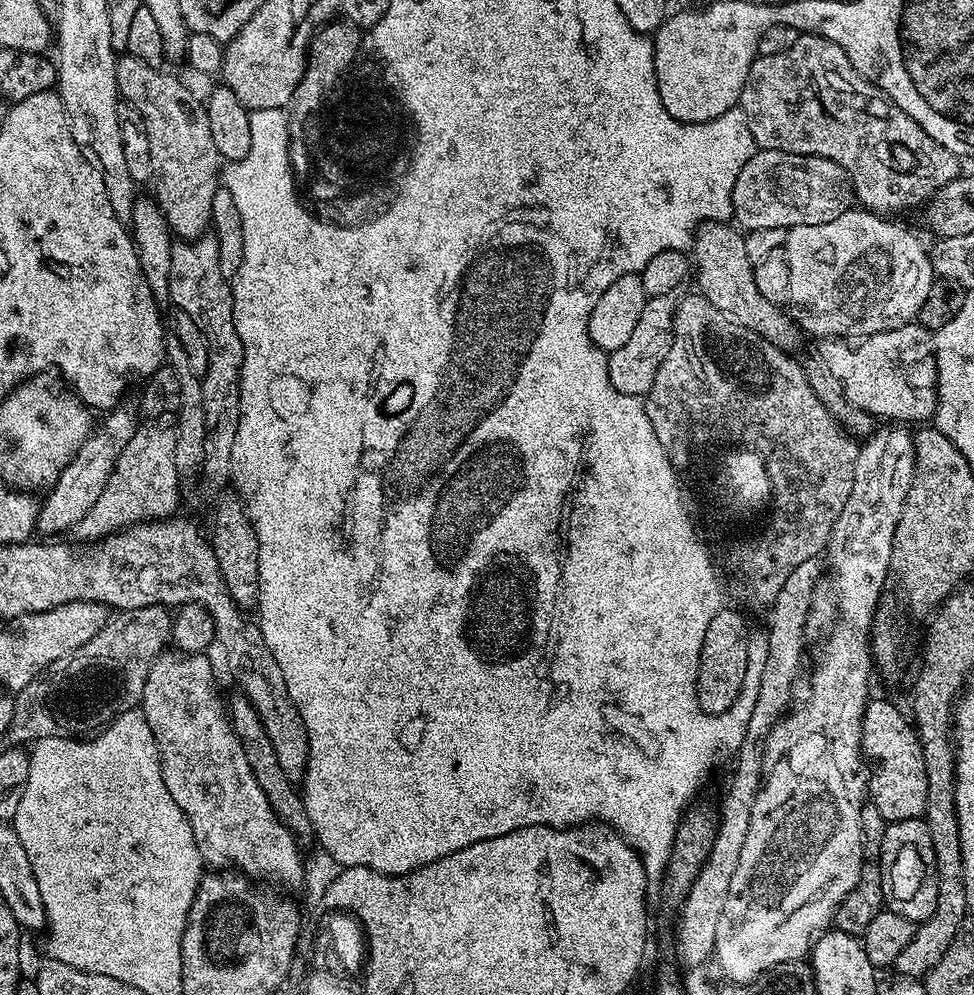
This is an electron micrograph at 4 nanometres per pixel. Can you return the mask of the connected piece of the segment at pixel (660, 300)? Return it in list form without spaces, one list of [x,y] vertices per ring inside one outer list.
[[[671,295],[645,299],[644,309],[638,318],[638,326],[634,326],[630,338],[608,356],[608,377],[612,385],[622,394],[644,398],[654,386],[658,366],[662,366],[672,345],[674,317],[678,312],[677,301],[672,300],[674,299]]]

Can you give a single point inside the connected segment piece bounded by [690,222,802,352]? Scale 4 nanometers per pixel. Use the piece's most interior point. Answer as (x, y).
(726, 277)

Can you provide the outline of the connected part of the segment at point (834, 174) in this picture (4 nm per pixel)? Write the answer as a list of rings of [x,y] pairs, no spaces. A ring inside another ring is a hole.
[[[759,149],[747,160],[732,191],[733,219],[748,232],[768,227],[790,229],[796,225],[825,225],[849,207],[851,194],[847,171],[825,156]]]

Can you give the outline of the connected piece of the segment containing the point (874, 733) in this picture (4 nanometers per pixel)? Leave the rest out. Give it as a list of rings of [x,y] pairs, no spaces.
[[[872,698],[864,708],[862,730],[862,751],[871,763],[876,763],[870,768],[870,803],[878,806],[885,822],[923,817],[927,806],[926,762],[913,721],[890,701]]]

